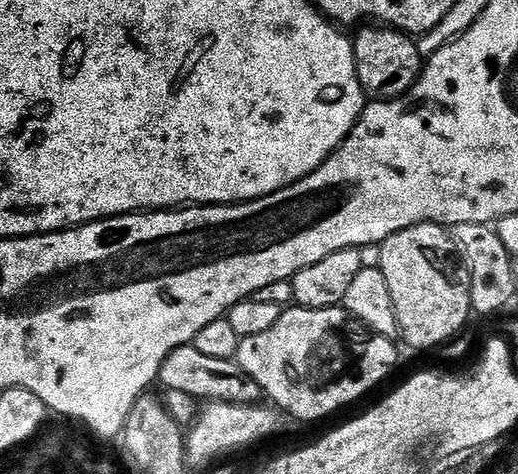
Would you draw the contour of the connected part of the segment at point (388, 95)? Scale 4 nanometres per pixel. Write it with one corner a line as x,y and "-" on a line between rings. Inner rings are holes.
382,23
364,24
359,31
360,33
353,37
353,55
357,79
364,94
377,101
391,101
411,92
411,88
423,73
425,64
424,54
419,52
416,38

